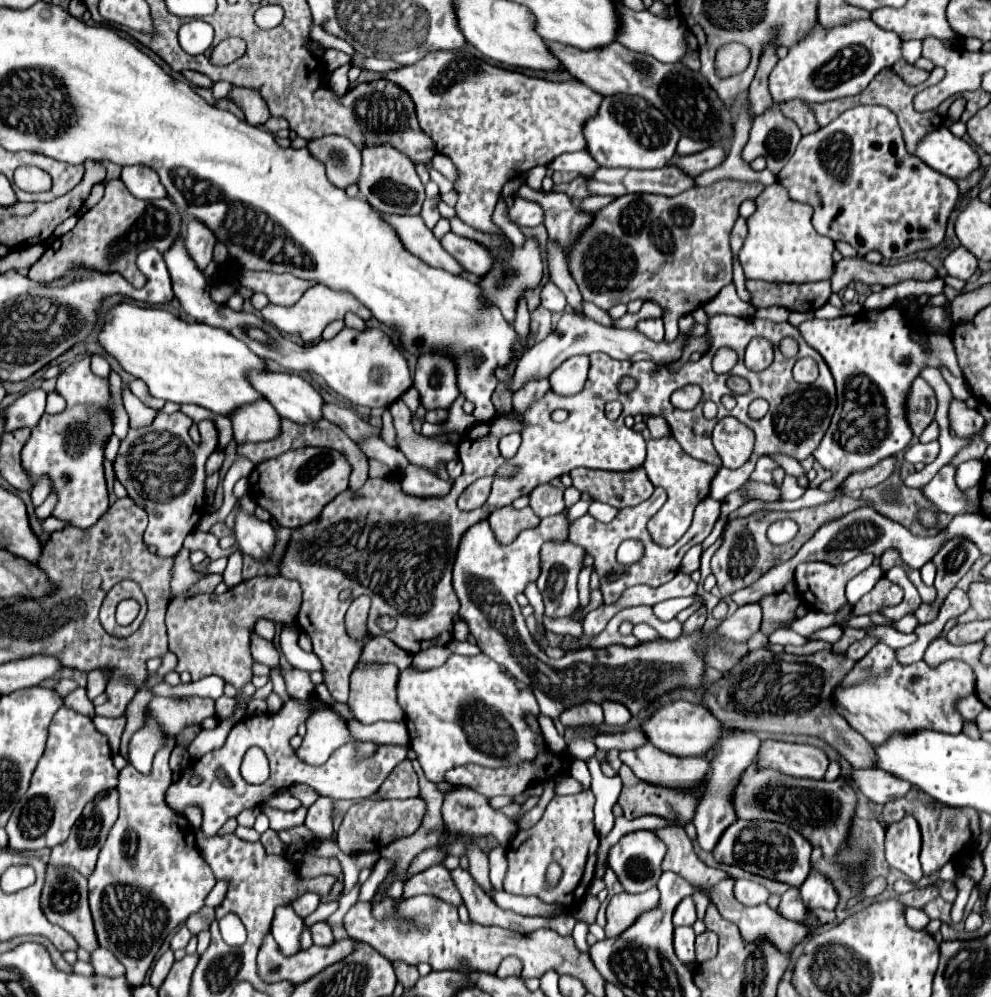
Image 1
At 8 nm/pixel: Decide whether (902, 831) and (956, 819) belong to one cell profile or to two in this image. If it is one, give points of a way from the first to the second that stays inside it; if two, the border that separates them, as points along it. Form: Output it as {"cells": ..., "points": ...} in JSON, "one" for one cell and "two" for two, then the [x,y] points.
{"cells":"two","points":[[887,827],[900,822],[907,814],[913,814],[918,820],[922,834],[920,861],[924,877]]}

